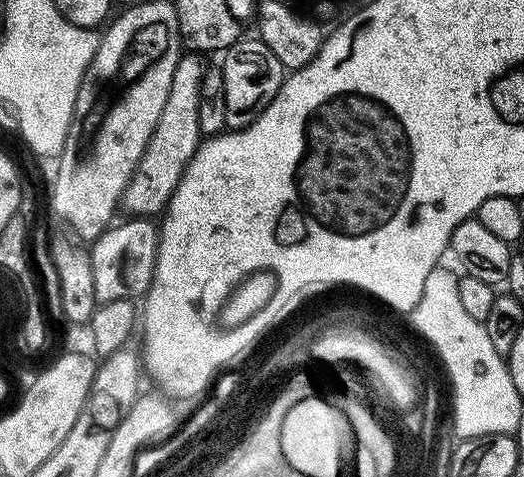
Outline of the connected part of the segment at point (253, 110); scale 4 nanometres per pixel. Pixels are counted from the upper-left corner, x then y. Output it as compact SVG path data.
M240 37L232 47L222 52L221 59L227 127L248 127L270 105L273 97L277 97L285 78L285 69L281 61L277 61L273 49L269 49L269 45L265 45L258 37Z

